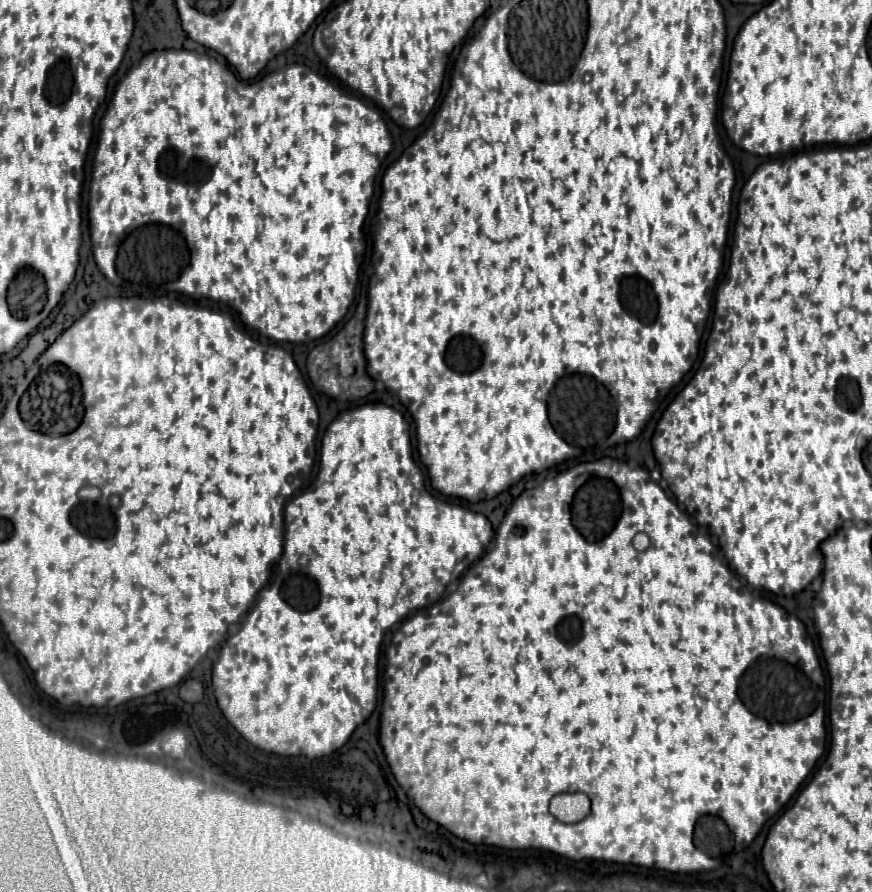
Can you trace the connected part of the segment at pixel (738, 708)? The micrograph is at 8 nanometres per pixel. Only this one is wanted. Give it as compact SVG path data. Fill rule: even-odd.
M601 458L592 462L577 463L566 470L552 467L551 471L559 471L556 474L546 477L546 479L531 490L525 490L515 502L513 508L505 514L497 534L495 534L495 544L493 548L483 554L459 580L459 586L453 594L441 598L435 602L429 610L425 612L415 612L409 616L395 636L391 638L391 644L387 648L387 666L383 672L383 704L381 706L381 718L379 729L379 740L387 758L387 764L399 782L399 786L407 792L407 796L415 802L415 806L433 822L441 824L455 836L473 842L473 844L493 844L501 848L543 848L549 852L555 852L559 856L571 858L571 860L611 860L611 862L621 862L621 864L637 864L637 866L655 866L661 870L669 872L699 872L699 870L713 870L715 866L721 864L721 844L725 850L739 852L747 844L753 842L753 838L759 834L761 826L770 818L774 817L797 792L801 782L807 778L807 774L813 770L817 760L821 758L825 750L825 680L823 672L819 668L819 660L815 654L815 646L811 638L807 636L803 624L789 614L785 608L773 604L767 598L755 598L753 592L747 588L747 584L729 568L723 560L721 554L709 552L707 550L707 540L697 534L695 526L691 524L689 516L681 512L681 508L663 492L663 488L651 480L649 472L643 468L629 468L621 460L613 458ZM645 532L651 540L649 548L645 552L637 552L633 548L633 536ZM555 792L585 792L591 800L591 814L587 814L583 820L575 824L563 824L559 822L549 810L547 804L555 796Z

